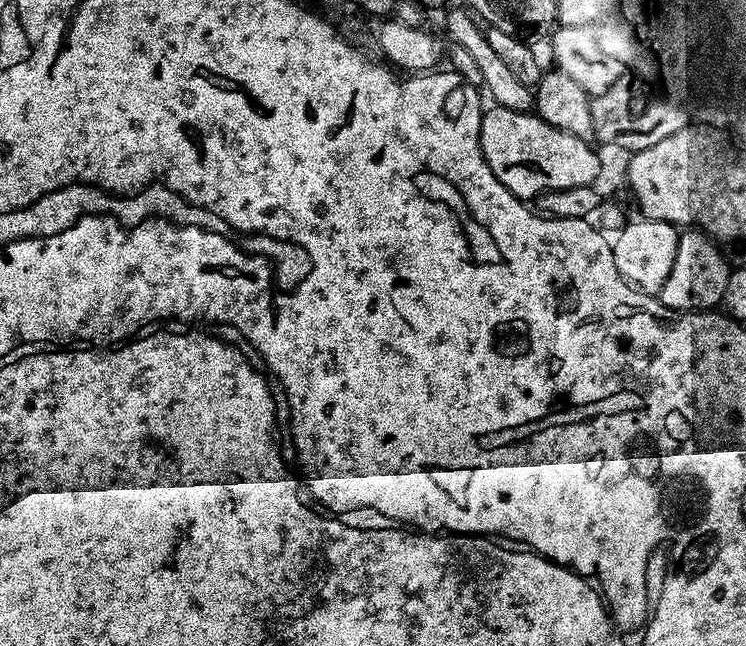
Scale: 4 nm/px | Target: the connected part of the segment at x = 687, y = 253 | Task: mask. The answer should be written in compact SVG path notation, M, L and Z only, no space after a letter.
M699 230L681 231L673 270L666 284L662 286L658 299L667 308L673 308L679 312L715 309L723 301L726 278L730 271L730 264L724 261L724 256L720 251L722 251L721 245L711 236Z

